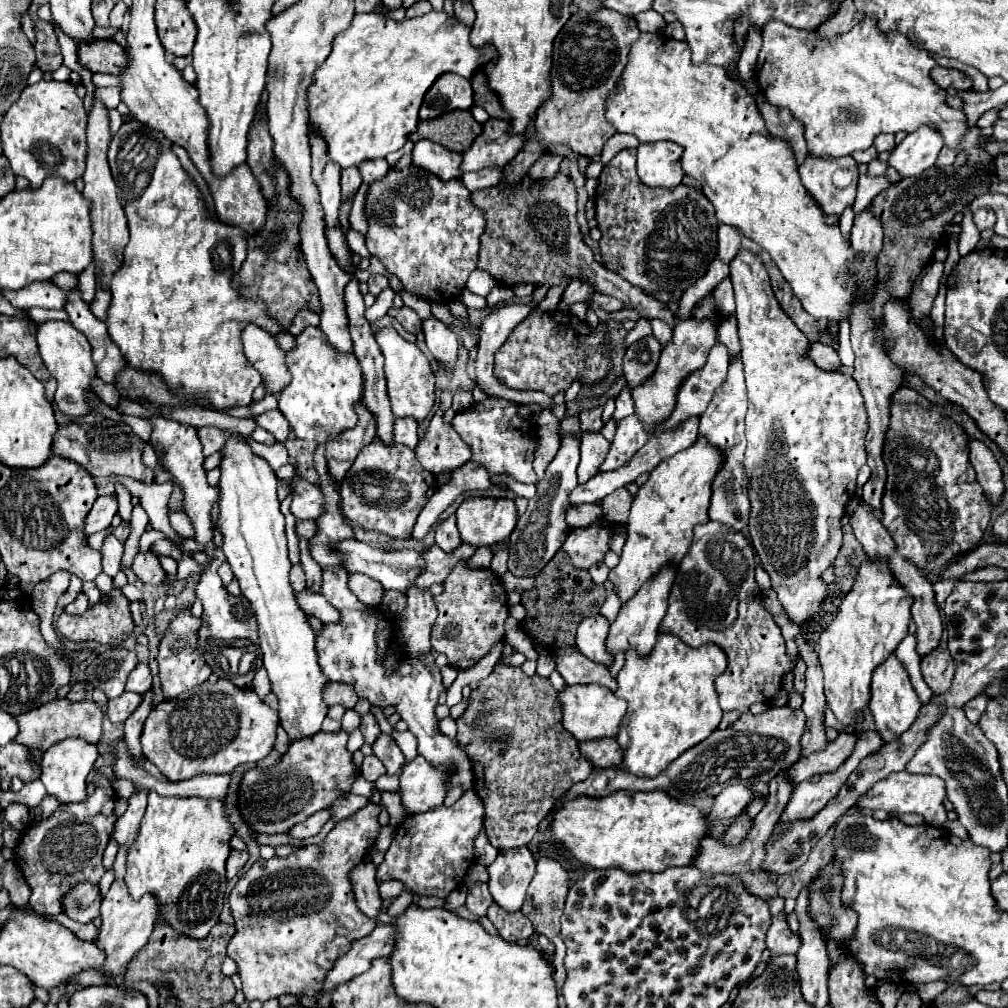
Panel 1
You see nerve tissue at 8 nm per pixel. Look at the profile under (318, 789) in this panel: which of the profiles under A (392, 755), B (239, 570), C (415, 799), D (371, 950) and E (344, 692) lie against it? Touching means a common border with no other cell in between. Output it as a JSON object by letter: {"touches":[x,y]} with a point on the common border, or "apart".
{"A":"apart","B":{"touches":[306,737]},"C":"apart","D":"apart","E":"apart"}

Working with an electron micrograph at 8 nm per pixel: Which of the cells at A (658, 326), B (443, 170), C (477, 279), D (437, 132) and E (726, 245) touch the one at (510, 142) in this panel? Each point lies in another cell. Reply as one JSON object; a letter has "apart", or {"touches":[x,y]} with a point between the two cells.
{"A":"apart","B":{"touches":[460,163]},"C":"apart","D":{"touches":[473,138]},"E":"apart"}

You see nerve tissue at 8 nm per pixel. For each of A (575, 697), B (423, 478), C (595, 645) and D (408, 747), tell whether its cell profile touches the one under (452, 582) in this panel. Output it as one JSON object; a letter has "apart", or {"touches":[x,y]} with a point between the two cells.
{"A":"apart","B":"apart","C":"apart","D":"apart"}

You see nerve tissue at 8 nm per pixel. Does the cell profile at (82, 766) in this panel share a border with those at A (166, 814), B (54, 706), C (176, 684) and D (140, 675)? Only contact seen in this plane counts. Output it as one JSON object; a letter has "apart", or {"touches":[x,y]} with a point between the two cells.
{"A":"apart","B":{"touches":[70,737]},"C":"apart","D":"apart"}

